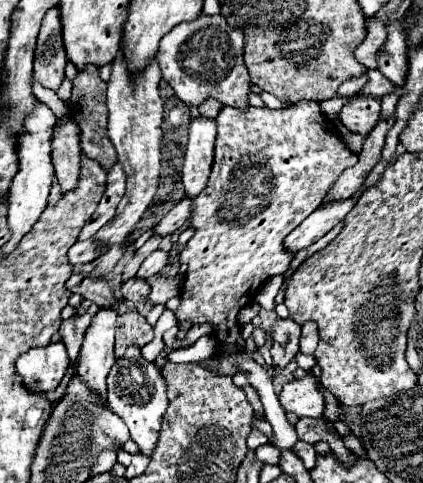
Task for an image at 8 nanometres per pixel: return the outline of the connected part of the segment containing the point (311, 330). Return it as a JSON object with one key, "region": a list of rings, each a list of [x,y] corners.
{"region":[[[314,321],[304,323],[302,339],[300,339],[300,351],[302,353],[314,353],[318,341],[320,341],[320,337],[318,337],[318,327],[314,325]]]}

